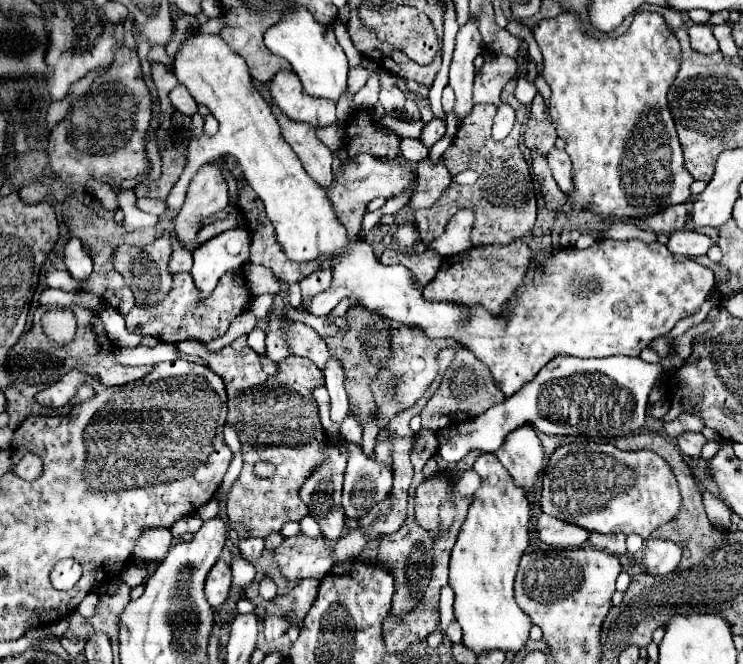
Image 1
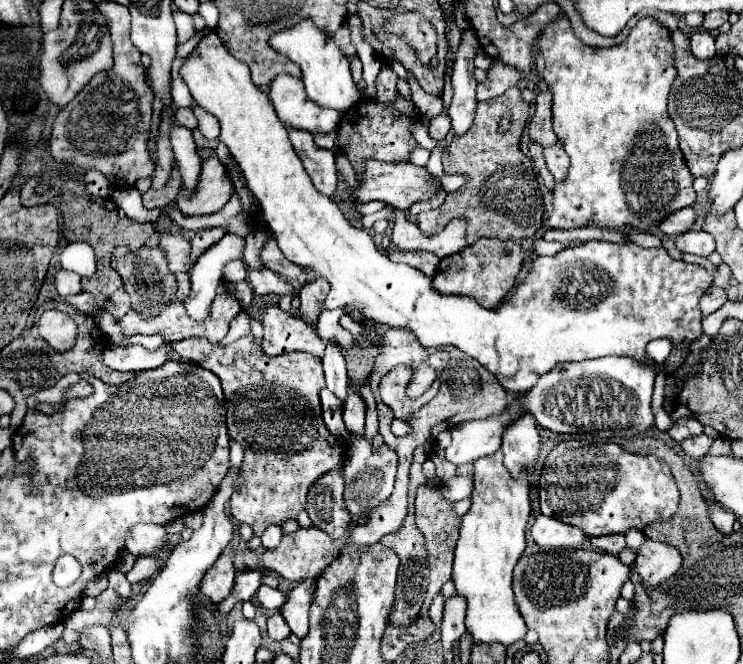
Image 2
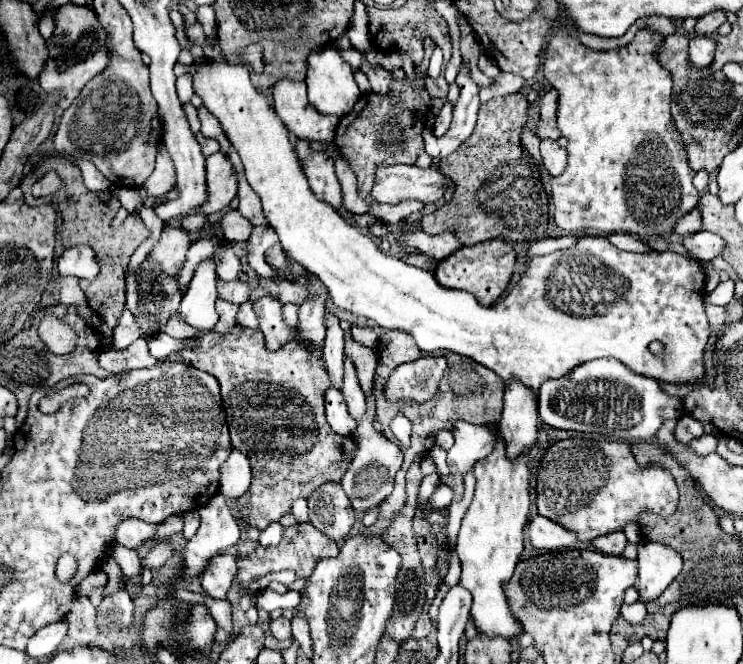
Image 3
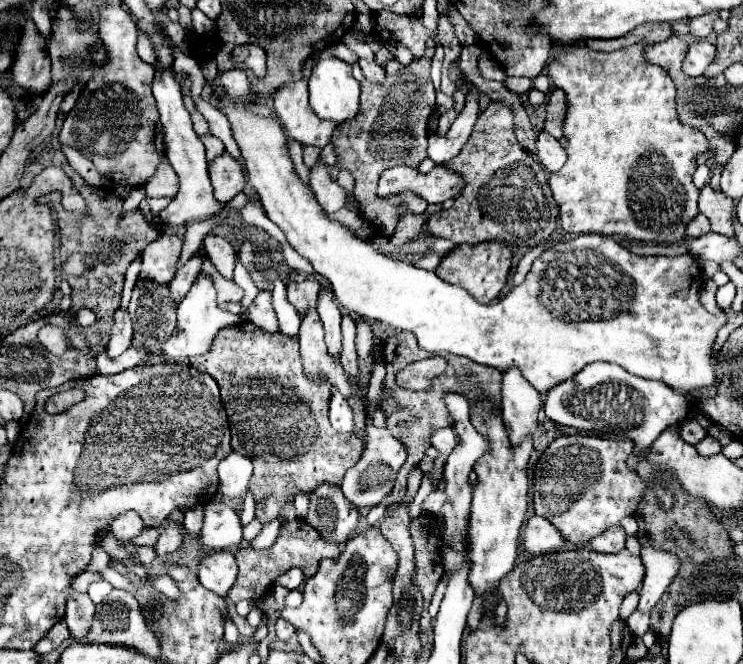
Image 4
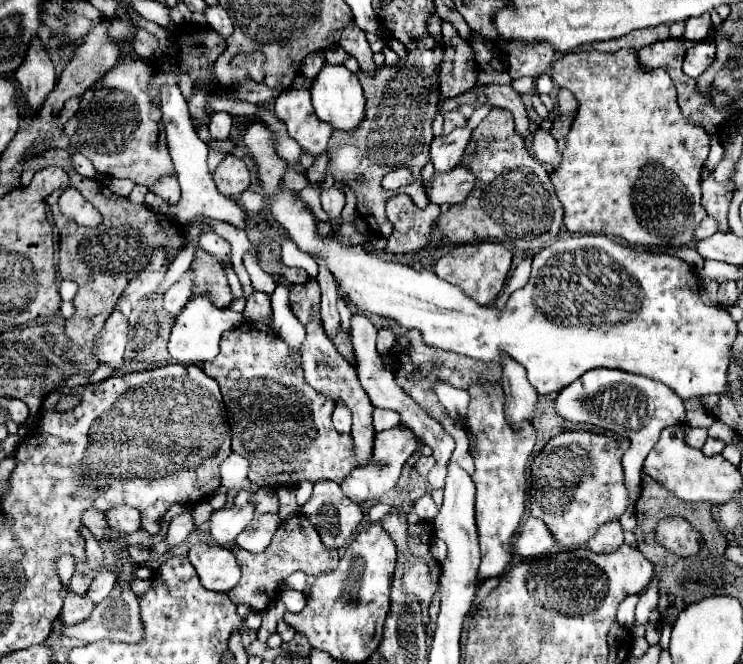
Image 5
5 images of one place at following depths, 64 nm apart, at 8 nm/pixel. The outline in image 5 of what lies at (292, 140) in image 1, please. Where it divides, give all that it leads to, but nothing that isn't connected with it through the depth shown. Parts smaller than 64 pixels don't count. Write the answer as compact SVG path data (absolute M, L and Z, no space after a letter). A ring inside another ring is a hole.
M336 186L330 188L320 188L320 198L322 198L322 208L328 212L330 218L340 216L344 208L344 192L338 190Z

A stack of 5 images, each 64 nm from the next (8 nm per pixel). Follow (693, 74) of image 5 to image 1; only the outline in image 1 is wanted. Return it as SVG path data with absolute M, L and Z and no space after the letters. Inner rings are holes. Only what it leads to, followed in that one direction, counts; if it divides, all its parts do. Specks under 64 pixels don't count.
M692 24L688 28L688 34L690 34L690 42L692 42L692 48L700 54L712 54L718 50L718 42L712 34L712 28L708 28L708 24Z

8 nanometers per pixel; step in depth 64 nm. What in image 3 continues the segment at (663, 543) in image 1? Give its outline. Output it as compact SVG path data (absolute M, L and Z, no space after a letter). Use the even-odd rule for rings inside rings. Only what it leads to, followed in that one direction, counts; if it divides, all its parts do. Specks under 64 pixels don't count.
M644 542L638 546L638 592L640 602L650 602L680 574L678 552L664 544Z

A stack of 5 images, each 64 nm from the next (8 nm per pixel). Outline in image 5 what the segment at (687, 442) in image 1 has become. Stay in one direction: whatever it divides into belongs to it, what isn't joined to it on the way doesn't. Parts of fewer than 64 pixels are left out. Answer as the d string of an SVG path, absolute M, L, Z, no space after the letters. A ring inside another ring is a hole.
M708 438L706 442L704 442L704 446L702 446L702 452L706 454L706 456L716 456L716 454L720 454L722 450L724 450L724 442L722 440L714 440L714 438Z

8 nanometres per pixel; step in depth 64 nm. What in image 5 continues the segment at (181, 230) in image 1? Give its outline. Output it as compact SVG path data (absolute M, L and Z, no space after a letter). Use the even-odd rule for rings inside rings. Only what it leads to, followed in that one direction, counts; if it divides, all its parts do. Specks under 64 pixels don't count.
M226 154L226 158L214 170L212 178L216 182L218 192L228 198L240 196L250 186L250 172L248 172L244 160L236 158L232 154Z

